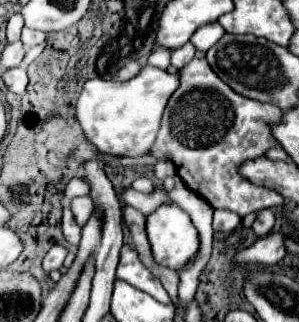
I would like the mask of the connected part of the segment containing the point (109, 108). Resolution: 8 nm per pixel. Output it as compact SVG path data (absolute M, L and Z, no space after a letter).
M145 66L139 76L125 82L91 78L85 82L77 100L75 120L79 122L85 138L97 150L113 156L145 156L155 142L165 104L177 86L179 74L169 74L151 66Z

